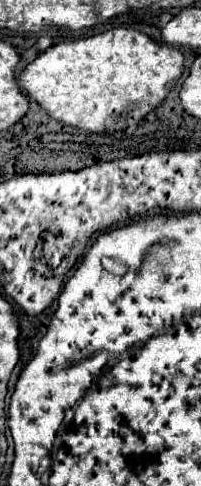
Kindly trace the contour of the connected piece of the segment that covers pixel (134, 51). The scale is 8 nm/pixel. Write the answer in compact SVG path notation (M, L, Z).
M116 28L90 38L50 46L20 72L18 82L28 92L28 96L46 110L50 118L66 126L74 126L92 134L124 132L126 128L138 126L152 110L164 102L168 92L182 76L182 62L184 56L176 48L158 44L138 30Z

